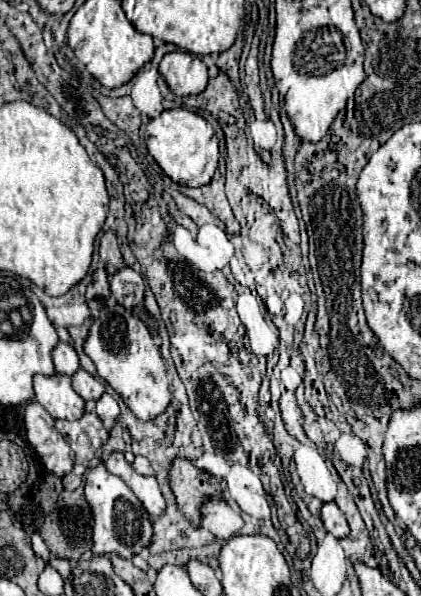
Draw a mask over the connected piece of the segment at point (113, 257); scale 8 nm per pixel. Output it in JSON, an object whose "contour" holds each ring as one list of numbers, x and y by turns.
{"contour":[[113,231,103,233,103,237,99,241,99,255,101,255,101,261,107,265,109,271,117,271,125,265,123,257,121,257,121,251,119,251,117,237,115,237]]}

